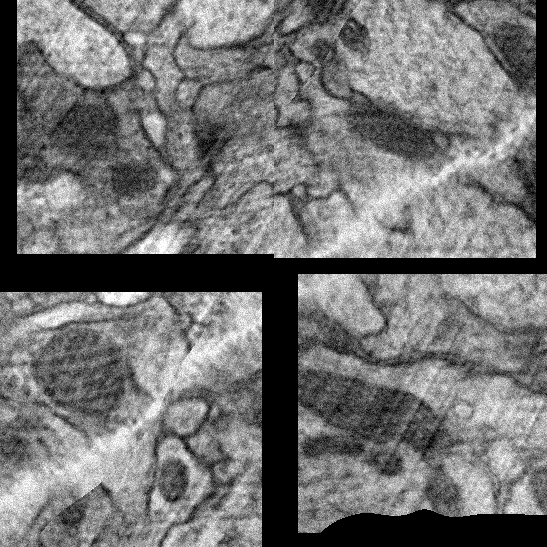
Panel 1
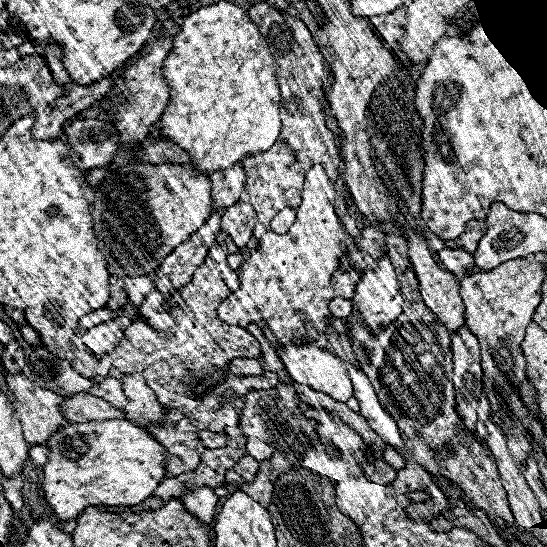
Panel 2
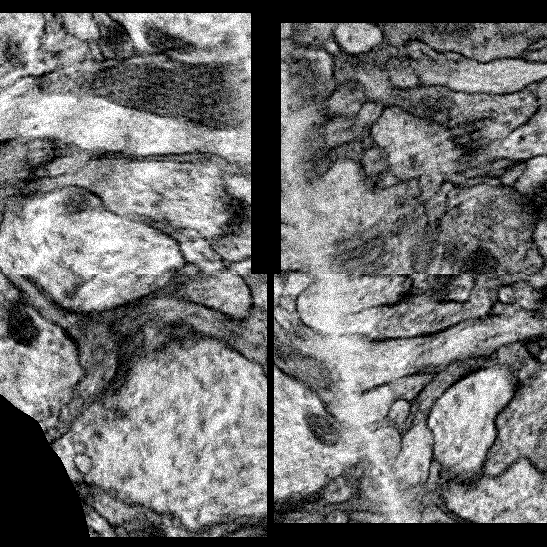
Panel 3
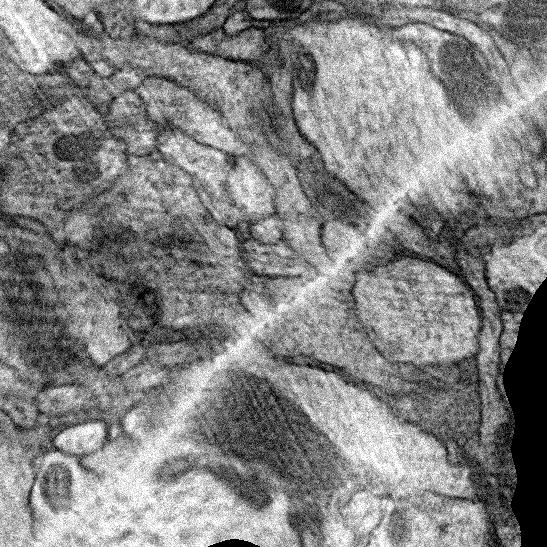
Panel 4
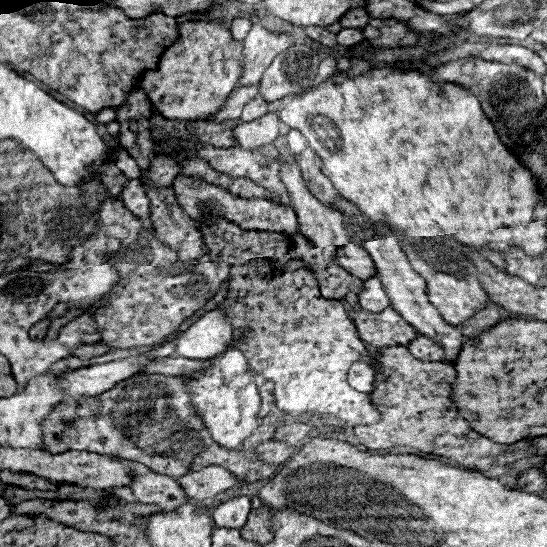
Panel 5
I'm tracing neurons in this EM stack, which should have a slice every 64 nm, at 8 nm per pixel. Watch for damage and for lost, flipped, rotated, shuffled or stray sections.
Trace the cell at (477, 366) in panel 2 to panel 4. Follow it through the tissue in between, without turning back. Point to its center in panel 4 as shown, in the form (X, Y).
(24, 414)

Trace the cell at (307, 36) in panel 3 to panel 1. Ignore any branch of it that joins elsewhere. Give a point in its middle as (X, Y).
(205, 440)

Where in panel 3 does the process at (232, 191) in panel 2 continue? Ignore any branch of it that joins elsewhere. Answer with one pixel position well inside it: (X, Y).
(246, 239)

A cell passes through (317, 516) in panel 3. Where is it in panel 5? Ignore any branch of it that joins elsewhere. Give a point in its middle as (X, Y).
(384, 33)

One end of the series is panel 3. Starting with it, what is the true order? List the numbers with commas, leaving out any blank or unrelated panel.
3, 4, 5, 1, 2

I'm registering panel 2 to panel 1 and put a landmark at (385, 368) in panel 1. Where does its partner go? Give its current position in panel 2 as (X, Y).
(347, 147)

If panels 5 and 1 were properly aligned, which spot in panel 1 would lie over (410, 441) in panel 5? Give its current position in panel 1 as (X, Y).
(417, 344)

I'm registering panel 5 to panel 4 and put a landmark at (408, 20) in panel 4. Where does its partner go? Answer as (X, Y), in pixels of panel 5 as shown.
(445, 60)

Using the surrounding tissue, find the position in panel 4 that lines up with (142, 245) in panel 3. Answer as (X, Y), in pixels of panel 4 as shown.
(374, 301)

